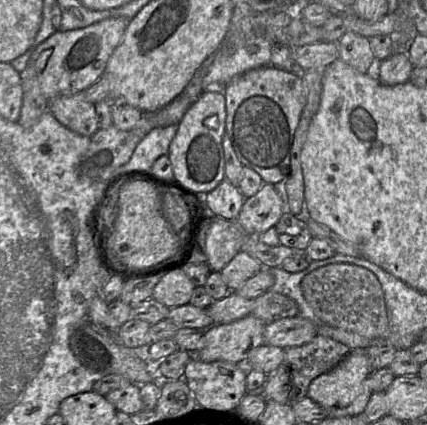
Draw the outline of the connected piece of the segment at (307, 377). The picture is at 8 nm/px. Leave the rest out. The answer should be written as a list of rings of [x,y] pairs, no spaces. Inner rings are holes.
[[[317,335],[302,346],[286,348],[283,362],[277,369],[267,374],[261,394],[266,401],[273,400],[293,405],[307,396],[308,387],[316,377],[333,369],[350,350],[343,343],[321,335]]]

